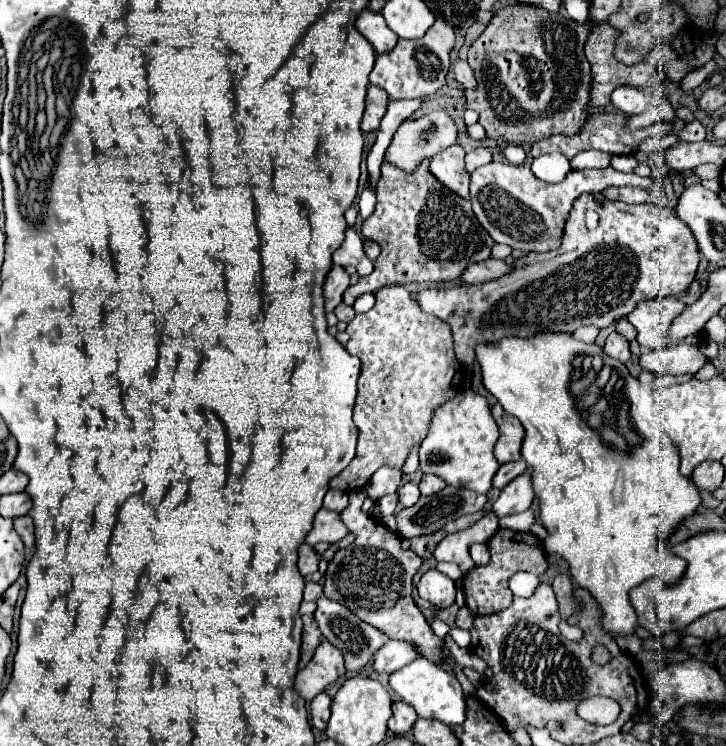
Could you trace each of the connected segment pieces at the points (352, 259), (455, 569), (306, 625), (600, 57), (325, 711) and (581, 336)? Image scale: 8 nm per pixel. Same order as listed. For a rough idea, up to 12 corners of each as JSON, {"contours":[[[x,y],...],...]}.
{"contours":[[[347,228],[345,242],[333,252],[333,264],[353,264],[359,276],[373,270],[363,240]],[[439,562],[436,569],[457,581],[463,576],[455,563]],[[303,616],[299,668],[305,668],[321,644],[315,616]],[[593,28],[585,56],[593,88],[589,108],[603,108],[623,84],[659,82],[655,48],[643,62],[625,66],[613,58],[615,30]],[[331,696],[313,698],[311,724],[325,730],[331,716]],[[585,326],[573,332],[581,342],[591,344],[597,336],[595,326]]]}

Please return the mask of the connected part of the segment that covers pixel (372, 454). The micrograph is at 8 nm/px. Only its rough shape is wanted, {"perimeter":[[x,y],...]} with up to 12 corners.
{"perimeter":[[403,286],[347,324],[361,374],[353,462],[401,468],[457,394],[451,328]]}

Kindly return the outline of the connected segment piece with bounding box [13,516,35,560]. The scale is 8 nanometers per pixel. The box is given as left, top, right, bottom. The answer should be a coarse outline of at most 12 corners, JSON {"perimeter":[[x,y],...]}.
{"perimeter":[[29,516],[13,520],[25,544],[25,560],[35,552],[33,520]]}

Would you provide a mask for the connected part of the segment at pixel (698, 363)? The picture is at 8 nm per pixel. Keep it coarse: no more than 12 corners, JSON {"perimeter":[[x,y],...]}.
{"perimeter":[[679,344],[641,354],[655,376],[695,374],[707,358],[697,346]]}

